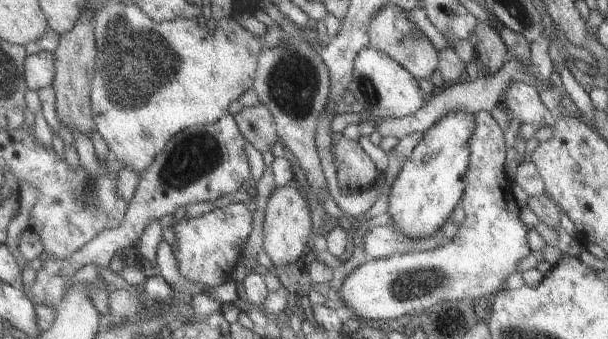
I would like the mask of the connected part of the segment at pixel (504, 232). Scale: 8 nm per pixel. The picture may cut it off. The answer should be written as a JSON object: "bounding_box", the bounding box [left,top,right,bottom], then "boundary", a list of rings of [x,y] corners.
{"bounding_box":[338,111,534,323],"boundary":[[[488,111],[474,115],[475,127],[469,140],[469,161],[466,171],[466,189],[459,203],[465,211],[465,221],[458,225],[452,240],[430,250],[416,250],[404,254],[392,253],[379,259],[367,260],[356,267],[344,279],[338,295],[360,320],[382,319],[384,323],[401,315],[431,312],[441,301],[475,299],[486,304],[499,290],[505,288],[505,280],[534,248],[530,238],[534,229],[519,218],[521,209],[512,194],[512,186],[505,171],[506,143],[504,131],[495,123]]]}

